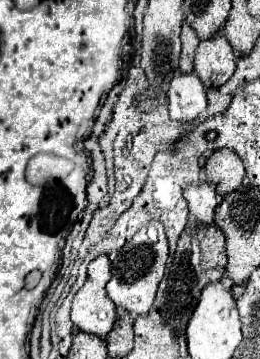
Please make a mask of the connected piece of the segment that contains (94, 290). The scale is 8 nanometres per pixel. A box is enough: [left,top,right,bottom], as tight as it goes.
[71,255,115,337]

